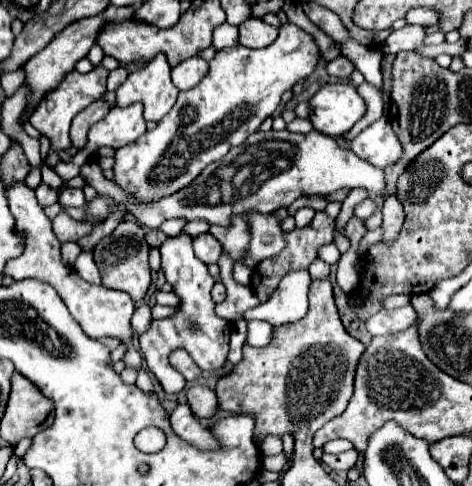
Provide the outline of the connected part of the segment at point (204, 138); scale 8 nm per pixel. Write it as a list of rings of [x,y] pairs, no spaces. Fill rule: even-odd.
[[[282,24],[280,34],[272,46],[252,50],[244,46],[232,46],[218,50],[214,60],[210,62],[210,72],[206,78],[194,86],[192,90],[180,92],[176,106],[158,122],[158,126],[146,134],[142,134],[136,142],[122,146],[114,154],[114,182],[126,190],[134,200],[152,204],[160,198],[166,198],[182,188],[186,188],[208,164],[220,160],[228,154],[230,148],[240,146],[252,132],[260,128],[260,124],[274,114],[280,104],[280,96],[298,80],[310,76],[320,60],[320,52],[314,44],[314,38],[300,30],[296,24]]]

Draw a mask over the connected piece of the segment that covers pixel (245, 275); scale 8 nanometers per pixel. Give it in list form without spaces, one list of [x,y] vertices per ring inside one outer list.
[[[240,262],[234,264],[232,278],[234,278],[237,283],[248,286],[248,284],[250,284],[250,274],[252,274],[252,270],[248,270],[244,264],[240,264]]]

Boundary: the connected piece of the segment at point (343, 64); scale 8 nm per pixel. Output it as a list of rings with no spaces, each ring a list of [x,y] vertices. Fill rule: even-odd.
[[[338,56],[326,64],[326,72],[332,78],[340,78],[340,80],[348,80],[352,70],[354,70],[354,64],[346,56]]]

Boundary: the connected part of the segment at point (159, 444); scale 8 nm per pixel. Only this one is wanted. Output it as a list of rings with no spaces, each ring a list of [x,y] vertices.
[[[156,427],[142,429],[134,438],[135,446],[147,454],[157,453],[166,444],[165,434]]]

